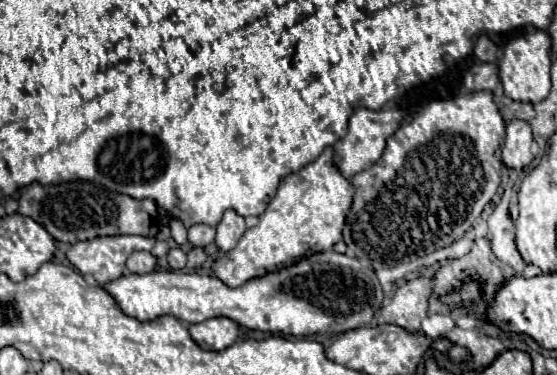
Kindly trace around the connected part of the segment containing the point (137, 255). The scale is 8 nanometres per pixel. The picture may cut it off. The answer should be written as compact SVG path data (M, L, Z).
M133 251L127 259L127 269L131 273L151 273L157 265L157 259L149 251Z

